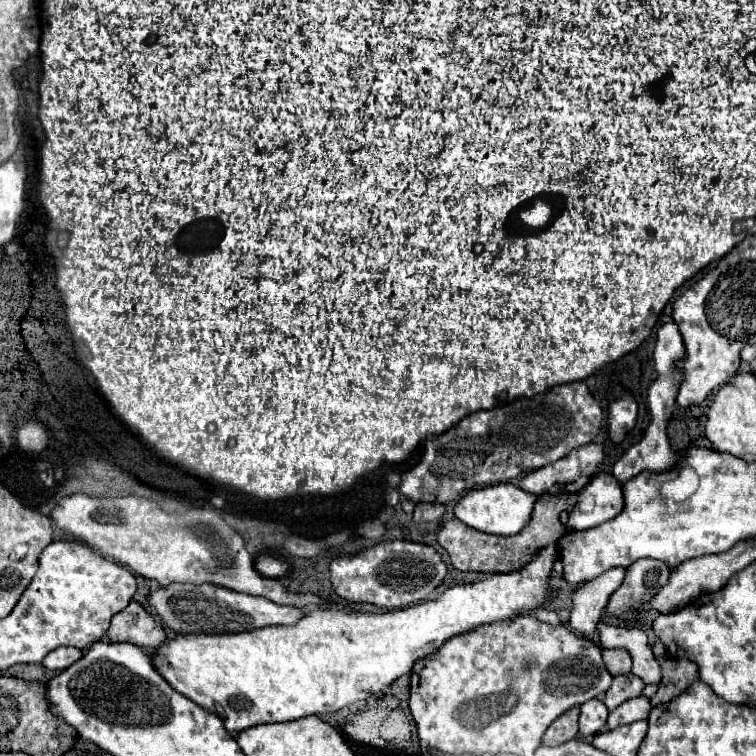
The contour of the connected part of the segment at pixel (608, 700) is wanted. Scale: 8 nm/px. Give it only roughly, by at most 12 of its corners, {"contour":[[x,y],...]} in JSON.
{"contour":[[617,675],[605,693],[609,711],[639,697],[645,681],[637,675]]}

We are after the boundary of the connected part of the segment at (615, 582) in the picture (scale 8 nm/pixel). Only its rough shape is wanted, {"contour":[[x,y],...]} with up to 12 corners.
{"contour":[[615,567],[575,591],[569,627],[595,641],[601,609],[621,585]]}

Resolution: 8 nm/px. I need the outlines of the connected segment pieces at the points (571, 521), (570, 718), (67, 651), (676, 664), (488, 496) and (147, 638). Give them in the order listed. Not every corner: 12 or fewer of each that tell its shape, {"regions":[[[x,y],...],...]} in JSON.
{"regions":[[[595,475],[579,493],[567,529],[585,531],[617,517],[621,485]],[[579,707],[557,717],[543,735],[557,745],[577,737]],[[57,647],[43,659],[53,671],[63,671],[81,659],[77,647]],[[668,658],[651,698],[655,707],[675,699],[699,679],[695,663]],[[513,483],[469,491],[455,517],[513,537],[529,525],[537,495]],[[137,601],[111,619],[113,643],[157,649],[163,627]]]}

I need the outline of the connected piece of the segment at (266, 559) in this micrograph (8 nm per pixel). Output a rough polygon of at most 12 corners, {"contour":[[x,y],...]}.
{"contour":[[259,555],[255,567],[265,577],[283,577],[289,565],[271,555]]}

